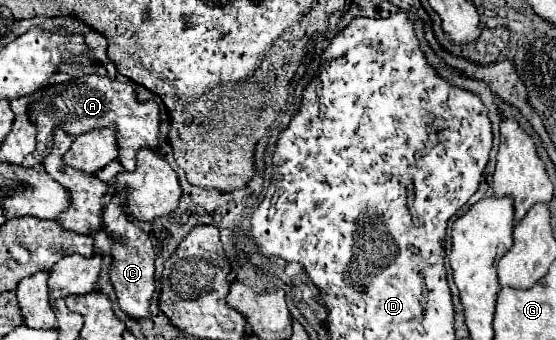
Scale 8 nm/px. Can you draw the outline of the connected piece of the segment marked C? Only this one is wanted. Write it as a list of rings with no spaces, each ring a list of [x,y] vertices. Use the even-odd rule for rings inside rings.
[[[115,194],[111,204],[105,208],[105,232],[111,240],[111,270],[109,270],[109,280],[115,288],[115,298],[119,302],[119,308],[133,318],[145,318],[149,316],[149,302],[155,294],[155,252],[151,246],[149,236],[139,230],[133,222],[127,220],[125,212],[125,194]]]

